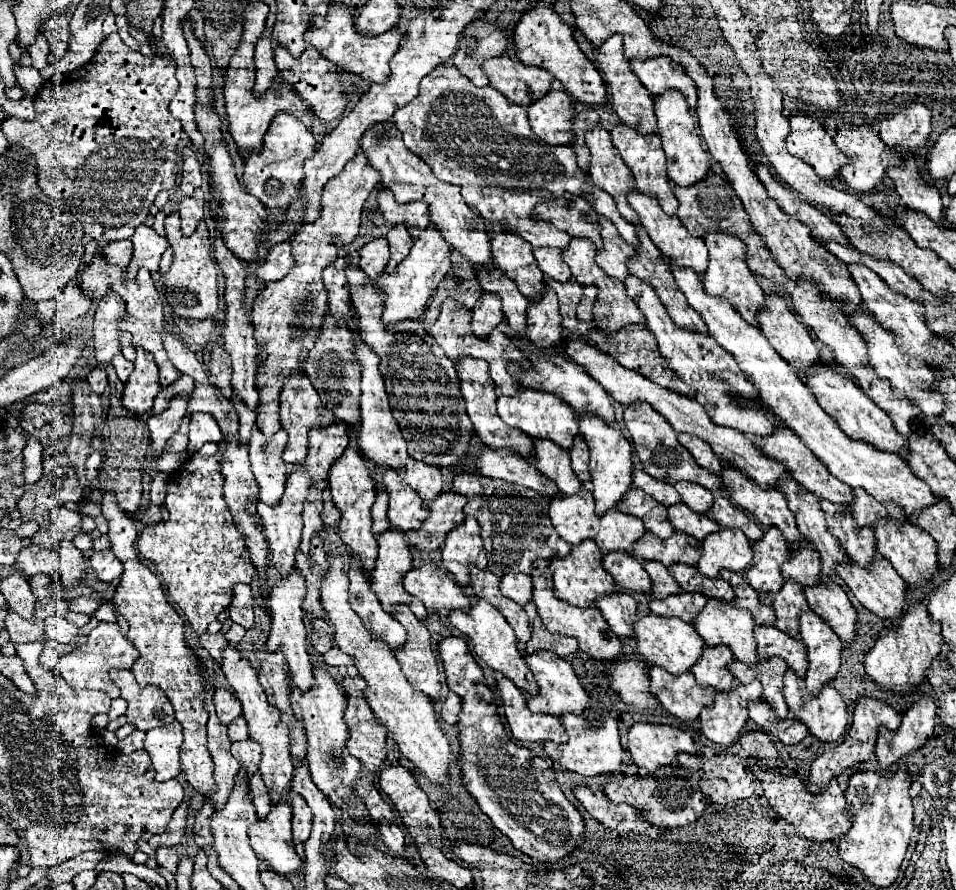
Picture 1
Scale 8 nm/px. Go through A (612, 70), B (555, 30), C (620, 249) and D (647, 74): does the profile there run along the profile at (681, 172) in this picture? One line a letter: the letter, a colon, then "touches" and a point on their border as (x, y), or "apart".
A: touches (655, 115)
B: apart
C: apart
D: touches (680, 94)

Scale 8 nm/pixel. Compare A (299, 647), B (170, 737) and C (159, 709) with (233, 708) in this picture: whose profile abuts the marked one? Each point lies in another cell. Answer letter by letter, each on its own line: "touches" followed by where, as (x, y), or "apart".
A: apart
B: apart
C: apart

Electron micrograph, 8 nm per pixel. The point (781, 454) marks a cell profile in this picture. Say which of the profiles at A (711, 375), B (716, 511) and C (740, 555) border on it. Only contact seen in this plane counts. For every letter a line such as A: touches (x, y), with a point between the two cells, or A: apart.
A: touches (768, 434)
B: apart
C: apart

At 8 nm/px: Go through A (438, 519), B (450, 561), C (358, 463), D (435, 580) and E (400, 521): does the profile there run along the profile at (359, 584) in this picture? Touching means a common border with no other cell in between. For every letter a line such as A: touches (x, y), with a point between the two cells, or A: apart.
A: apart
B: apart
C: touches (359, 563)
D: apart
E: apart

